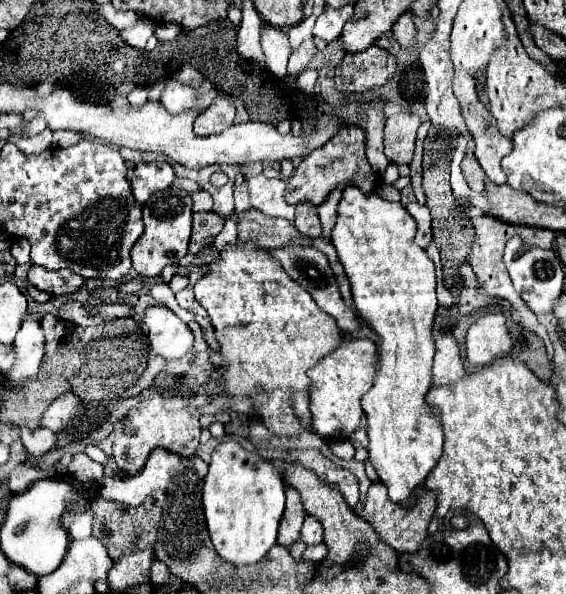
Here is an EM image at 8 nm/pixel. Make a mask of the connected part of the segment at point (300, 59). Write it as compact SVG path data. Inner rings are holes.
M313 39L305 40L299 47L297 53L292 53L287 66L287 73L296 77L310 62L311 58L316 54Z

